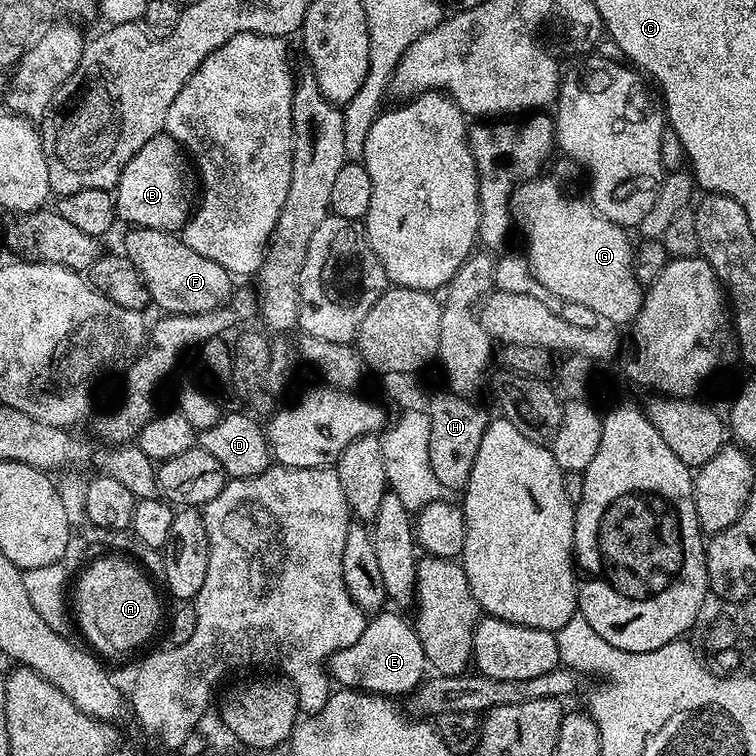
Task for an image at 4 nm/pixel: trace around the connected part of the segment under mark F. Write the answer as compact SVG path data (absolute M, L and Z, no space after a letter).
M135 226L127 229L124 236L123 255L134 262L134 270L142 278L148 291L148 299L153 305L157 304L164 314L174 316L197 316L203 312L213 312L222 308L233 295L234 277L216 262L202 258L202 254L194 254L190 246L179 235L150 230Z

